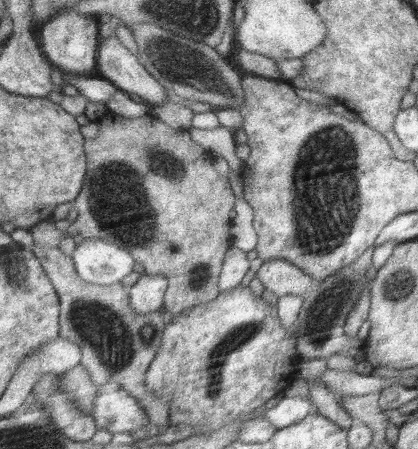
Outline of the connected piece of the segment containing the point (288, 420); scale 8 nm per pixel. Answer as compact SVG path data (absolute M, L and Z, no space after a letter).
M283 397L277 405L267 410L265 419L277 429L298 423L309 413L314 412L315 408L307 398Z

